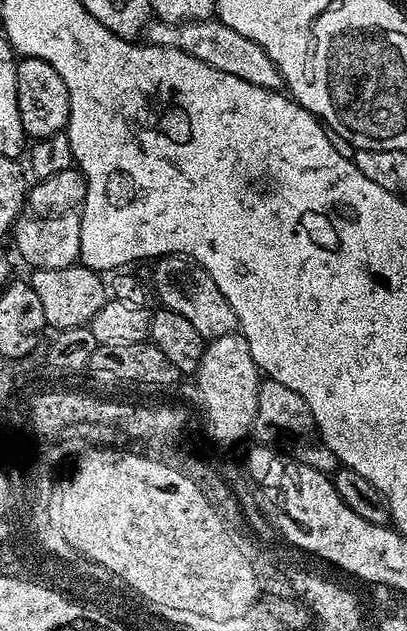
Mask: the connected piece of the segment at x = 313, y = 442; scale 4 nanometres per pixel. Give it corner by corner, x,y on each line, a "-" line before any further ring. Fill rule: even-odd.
270,378
264,379
259,386
257,394
257,414
255,415
255,426
253,436
256,436
258,443
263,446
274,445
278,451
284,452
289,458
301,462
305,466
313,466
313,470
334,473
340,467
333,450
319,437
319,427
299,392
289,390
281,386
281,382

